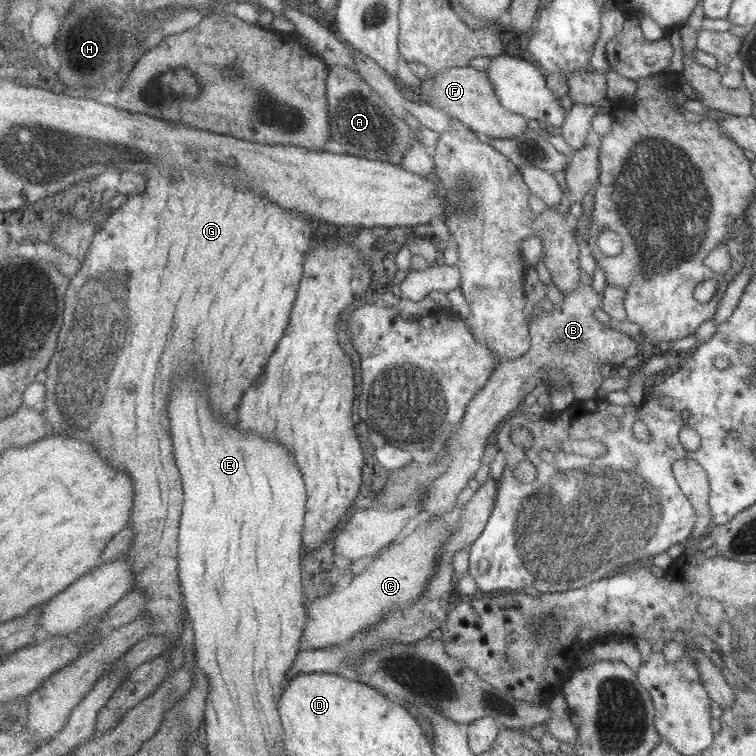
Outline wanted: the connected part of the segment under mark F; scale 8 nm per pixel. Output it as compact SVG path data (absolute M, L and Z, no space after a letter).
M470 66L462 68L447 68L439 72L435 78L424 79L421 88L415 88L413 95L420 94L421 102L438 108L450 118L458 120L475 134L490 138L513 138L519 136L521 132L532 126L529 120L519 116L514 112L509 112L503 108L497 97L491 83L487 81L485 72L478 72Z

